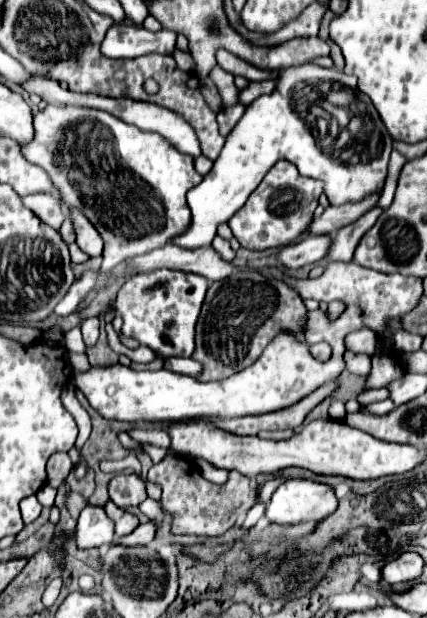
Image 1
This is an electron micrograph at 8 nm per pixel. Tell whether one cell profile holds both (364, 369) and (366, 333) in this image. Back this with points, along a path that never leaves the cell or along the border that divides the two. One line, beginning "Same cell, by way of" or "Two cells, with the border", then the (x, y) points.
Two cells, with the border (347, 351), (354, 351), (355, 353), (366, 353), (367, 355), (370, 355), (370, 357), (373, 357), (374, 359)

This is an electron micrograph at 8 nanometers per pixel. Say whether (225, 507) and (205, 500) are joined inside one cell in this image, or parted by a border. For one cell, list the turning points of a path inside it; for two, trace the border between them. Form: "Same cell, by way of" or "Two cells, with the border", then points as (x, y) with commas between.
Same cell, by way of (215, 498)

